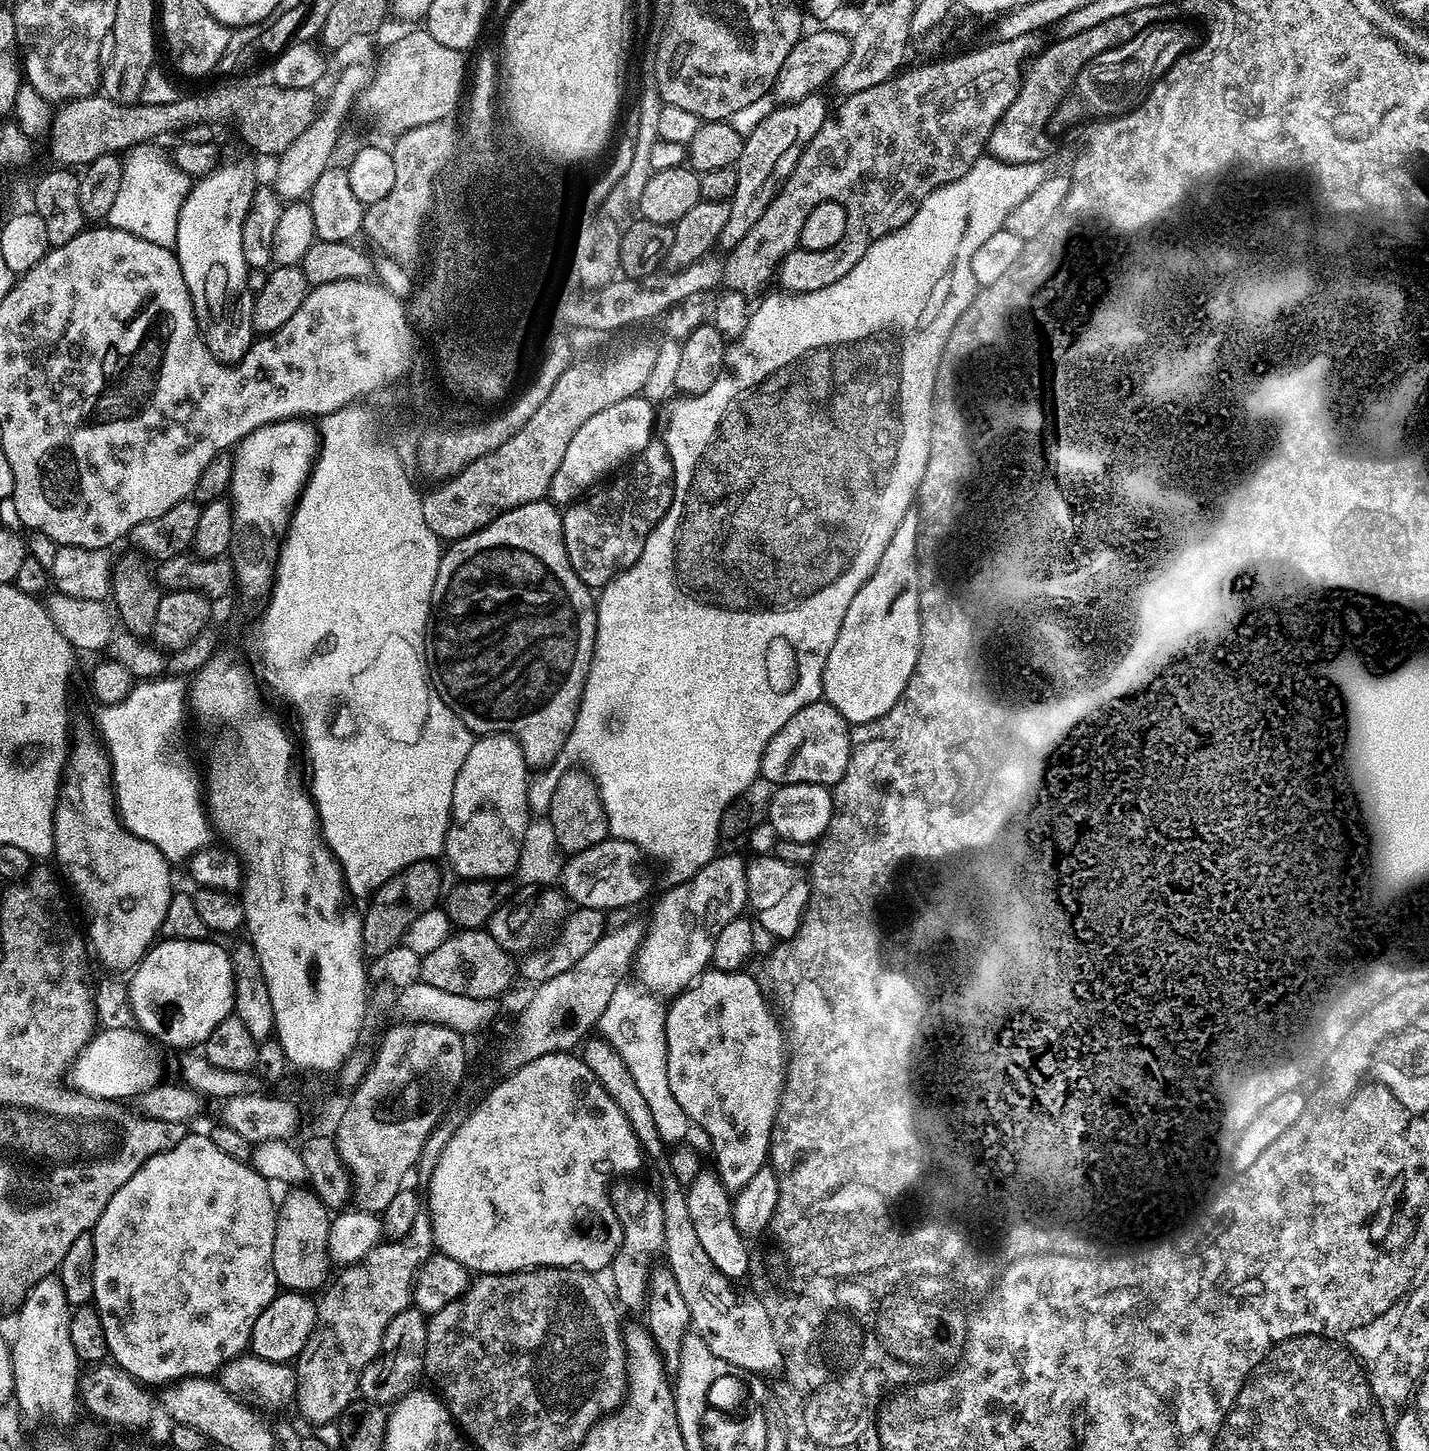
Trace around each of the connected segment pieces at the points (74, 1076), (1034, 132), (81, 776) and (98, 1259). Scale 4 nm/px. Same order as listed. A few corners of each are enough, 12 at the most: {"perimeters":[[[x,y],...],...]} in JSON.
{"perimeters":[[[132,1026],[99,1029],[69,1085],[124,1102],[155,1087],[156,1064]],[[1167,7],[1069,31],[1027,65],[990,134],[997,160],[1053,152],[1056,109],[1099,52],[1130,41]],[[75,737],[54,860],[95,959],[132,970],[161,935],[173,869],[120,823],[112,761]],[[189,1131],[106,1202],[115,1367],[215,1377],[278,1294],[278,1204]]]}

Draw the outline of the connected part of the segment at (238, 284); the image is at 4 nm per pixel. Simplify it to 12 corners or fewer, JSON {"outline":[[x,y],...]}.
{"outline":[[248,160],[200,176],[174,251],[200,337],[235,363],[254,339]]}

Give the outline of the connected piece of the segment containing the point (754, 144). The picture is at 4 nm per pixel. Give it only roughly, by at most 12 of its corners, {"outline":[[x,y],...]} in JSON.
{"outline":[[823,95],[781,103],[744,136],[719,247],[735,248],[818,134]]}

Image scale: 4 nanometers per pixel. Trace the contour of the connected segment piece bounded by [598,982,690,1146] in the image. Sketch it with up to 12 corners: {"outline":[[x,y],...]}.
{"outline":[[622,982],[598,1032],[618,1052],[665,1145],[690,1121],[666,1078],[665,1005]]}

